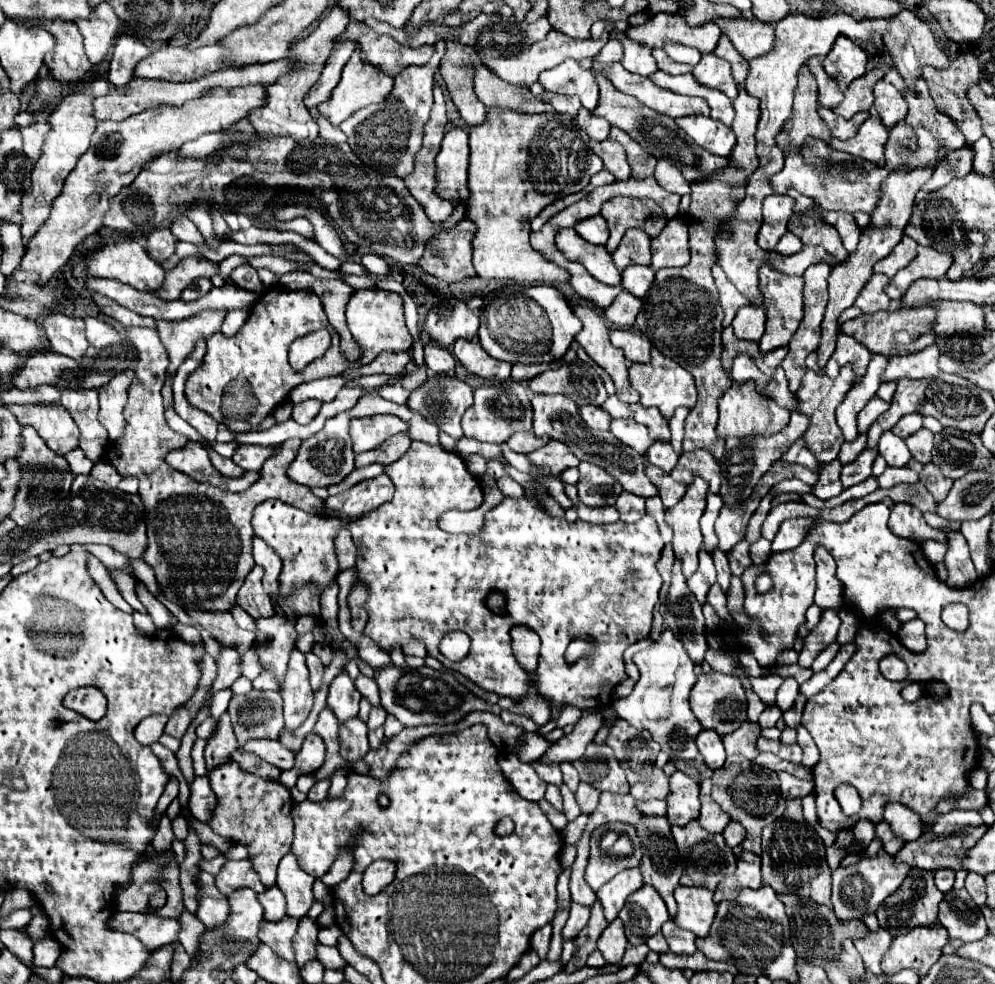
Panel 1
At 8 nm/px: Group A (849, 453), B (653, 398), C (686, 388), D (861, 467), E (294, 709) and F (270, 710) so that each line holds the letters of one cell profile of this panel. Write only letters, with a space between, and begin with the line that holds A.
A
B C
D
E
F

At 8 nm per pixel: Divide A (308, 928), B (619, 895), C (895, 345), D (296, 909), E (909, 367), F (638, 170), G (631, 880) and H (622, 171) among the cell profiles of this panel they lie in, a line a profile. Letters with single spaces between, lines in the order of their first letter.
A
B G
C
D
E
F
H

